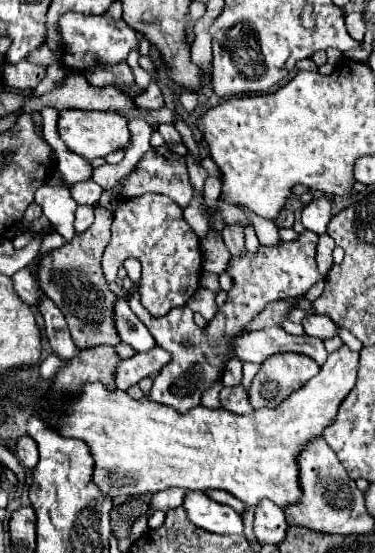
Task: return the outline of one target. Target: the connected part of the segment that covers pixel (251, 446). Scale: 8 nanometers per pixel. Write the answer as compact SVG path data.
M342 346L338 352L330 354L320 372L310 382L306 382L306 386L296 390L286 402L282 402L274 410L262 408L254 410L252 414L234 414L224 408L210 410L206 406L198 406L190 414L178 414L170 406L150 402L148 398L134 400L124 390L108 392L98 384L84 386L82 394L76 400L62 408L56 408L54 412L44 412L42 398L34 398L28 392L20 394L16 398L16 404L30 406L32 414L40 414L46 422L56 424L60 434L88 442L96 462L94 482L98 482L98 486L112 498L120 494L154 494L172 486L182 486L200 492L208 488L218 488L230 492L252 508L258 506L262 500L272 500L280 508L286 508L290 504L300 502L302 498L298 456L308 442L322 438L324 430L334 422L340 404L354 388L358 358L358 352L352 352Z

